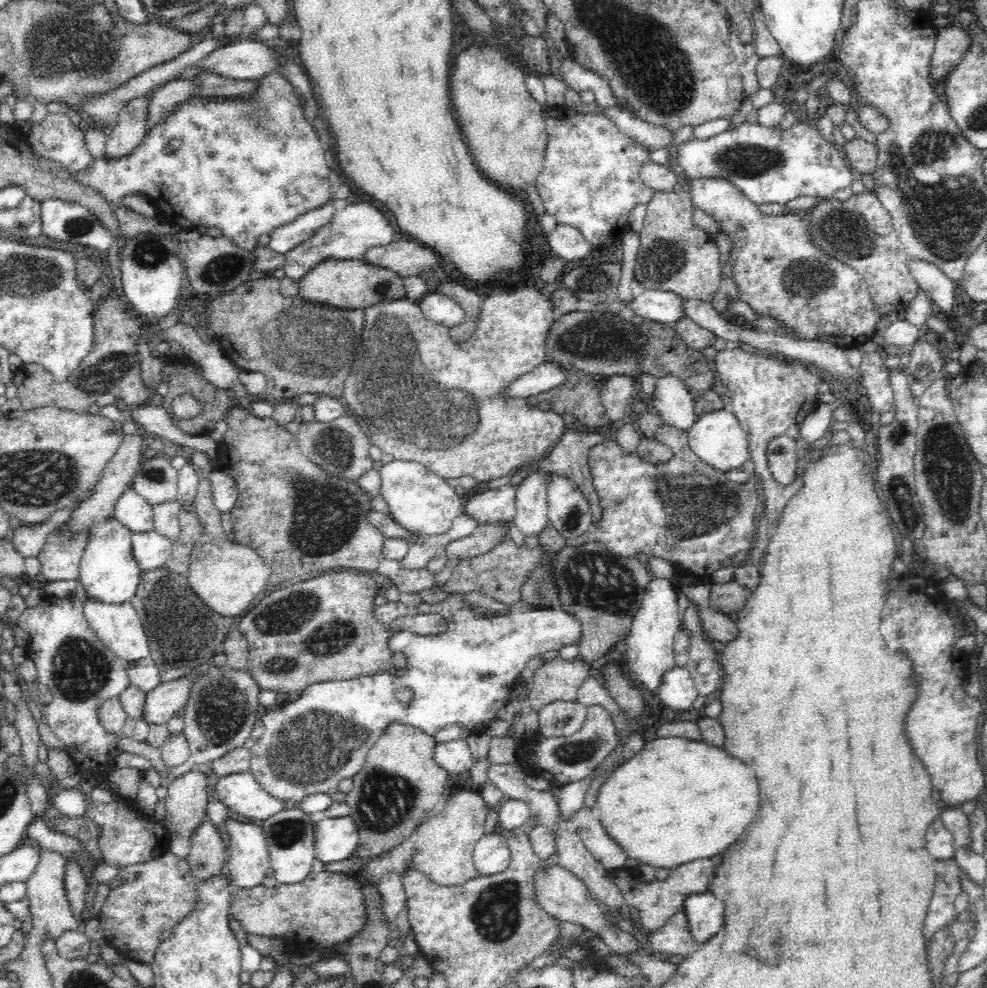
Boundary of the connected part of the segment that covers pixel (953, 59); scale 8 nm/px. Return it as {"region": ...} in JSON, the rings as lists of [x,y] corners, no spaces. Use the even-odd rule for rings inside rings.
{"region":[[[961,24],[938,28],[931,58],[930,80],[939,80],[956,68],[969,49],[969,45],[969,34],[962,31]]]}

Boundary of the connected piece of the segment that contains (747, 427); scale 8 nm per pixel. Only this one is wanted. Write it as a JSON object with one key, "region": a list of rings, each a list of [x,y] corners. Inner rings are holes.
{"region":[[[740,348],[718,351],[714,357],[716,374],[720,381],[728,388],[730,397],[729,409],[738,417],[742,428],[749,439],[749,459],[754,462],[755,474],[758,475],[762,496],[762,505],[770,526],[775,528],[777,520],[781,518],[786,503],[802,488],[802,474],[790,486],[778,484],[769,471],[769,444],[778,436],[788,436],[794,440],[799,438],[802,421],[818,406],[816,400],[816,386],[818,382],[832,378],[829,372],[820,370],[813,364],[803,362],[786,362],[786,357],[780,353],[754,352],[748,354]]]}

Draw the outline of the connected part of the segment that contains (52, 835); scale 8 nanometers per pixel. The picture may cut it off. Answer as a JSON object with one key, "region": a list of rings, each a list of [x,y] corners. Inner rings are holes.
{"region":[[[42,815],[36,816],[35,820],[25,830],[27,843],[33,843],[40,849],[47,849],[62,856],[90,856],[84,843],[61,832],[56,832],[47,825]]]}

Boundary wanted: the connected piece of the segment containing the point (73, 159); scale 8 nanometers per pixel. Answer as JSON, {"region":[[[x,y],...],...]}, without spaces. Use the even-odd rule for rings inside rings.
{"region":[[[48,112],[46,118],[42,121],[36,121],[34,128],[31,130],[30,146],[37,155],[50,159],[53,162],[59,162],[70,174],[82,172],[89,167],[95,159],[86,146],[84,140],[83,128],[78,128],[72,123],[72,120],[66,115],[56,115]]]}

